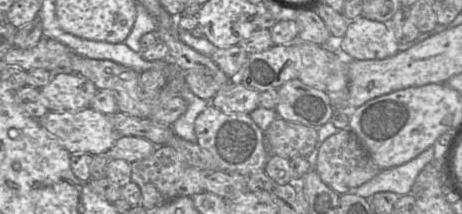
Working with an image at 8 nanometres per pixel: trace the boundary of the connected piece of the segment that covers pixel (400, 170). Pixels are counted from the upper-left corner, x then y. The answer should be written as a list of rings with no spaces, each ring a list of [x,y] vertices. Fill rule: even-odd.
[[[432,146],[407,163],[381,169],[374,178],[357,188],[351,189],[348,193],[364,198],[385,191],[394,192],[399,196],[409,194],[416,177],[433,160],[434,155],[435,149]]]

